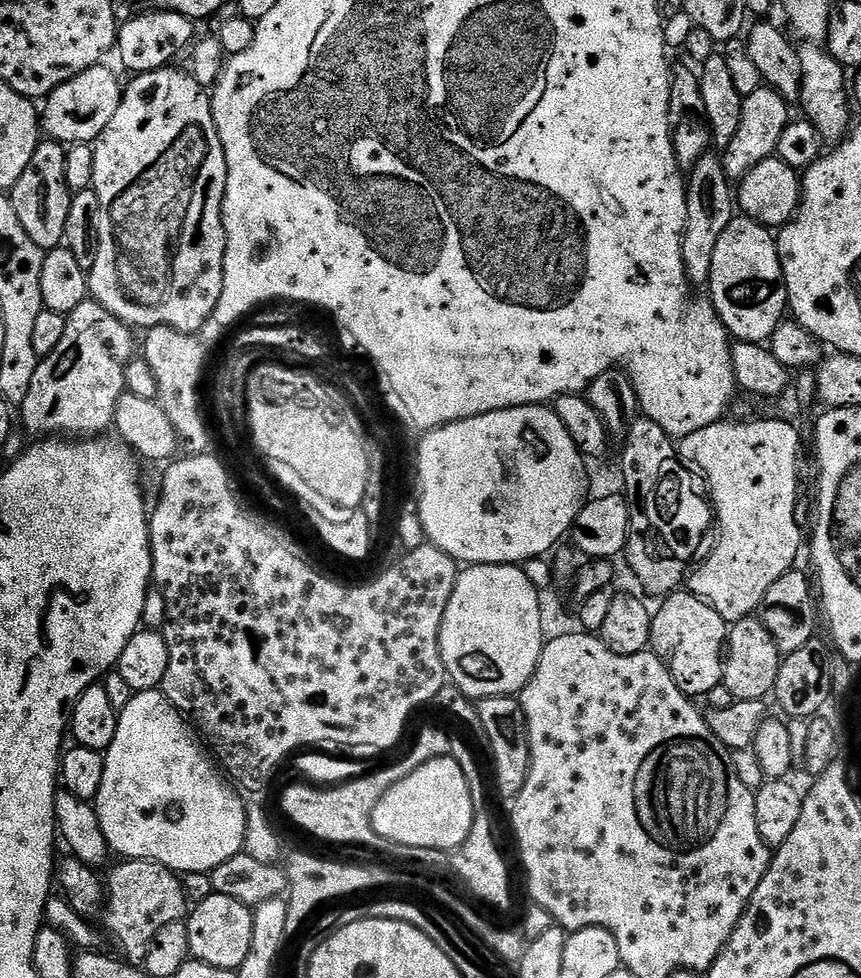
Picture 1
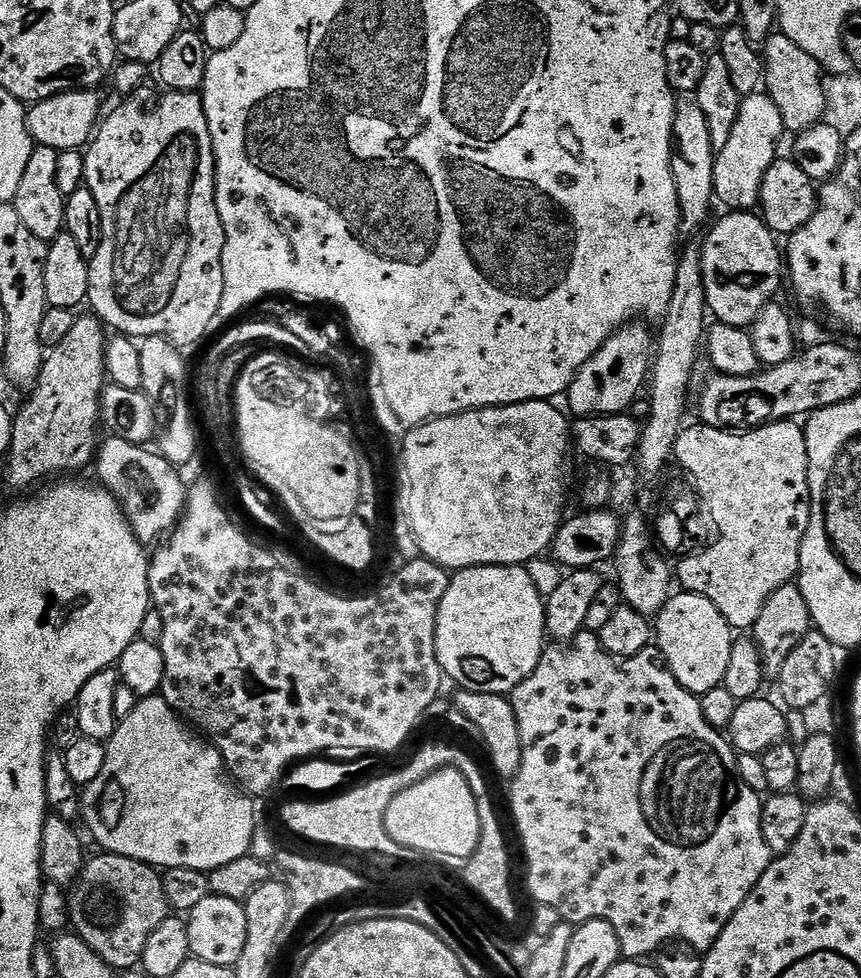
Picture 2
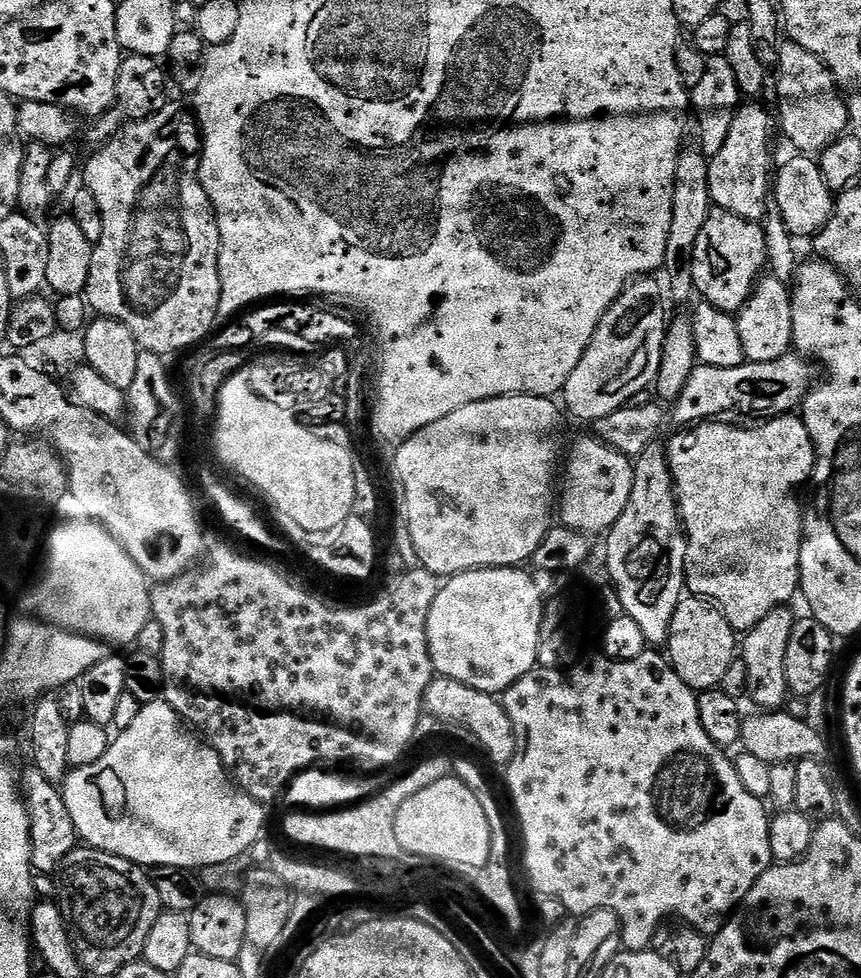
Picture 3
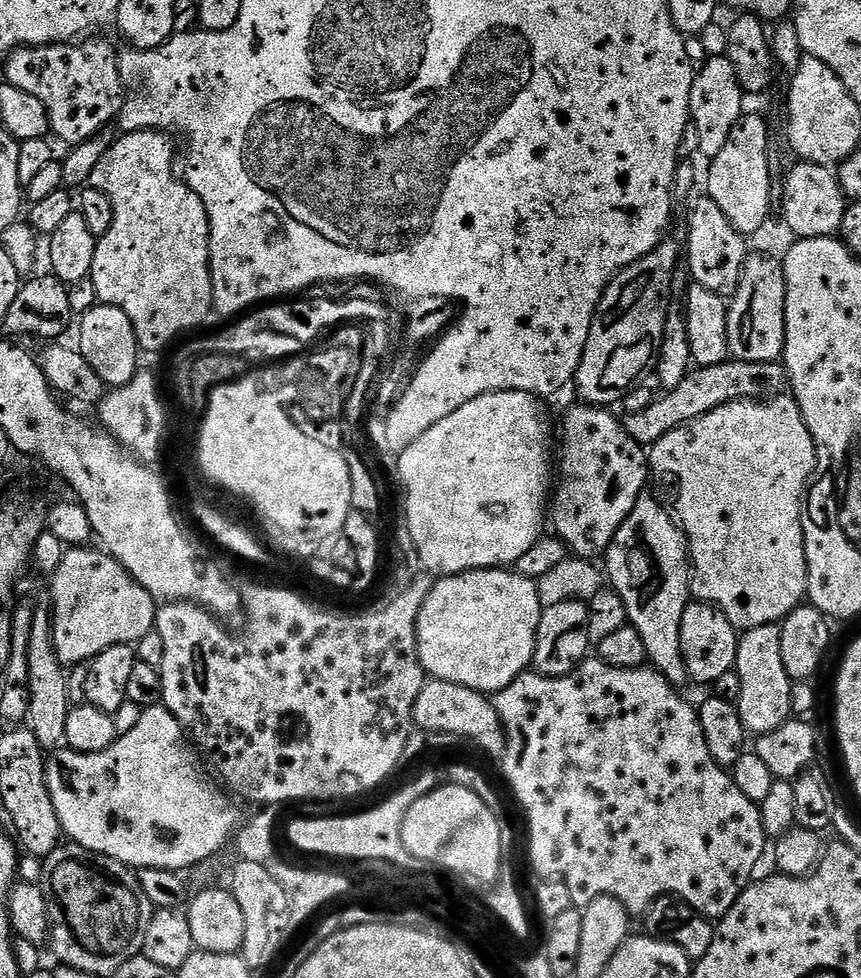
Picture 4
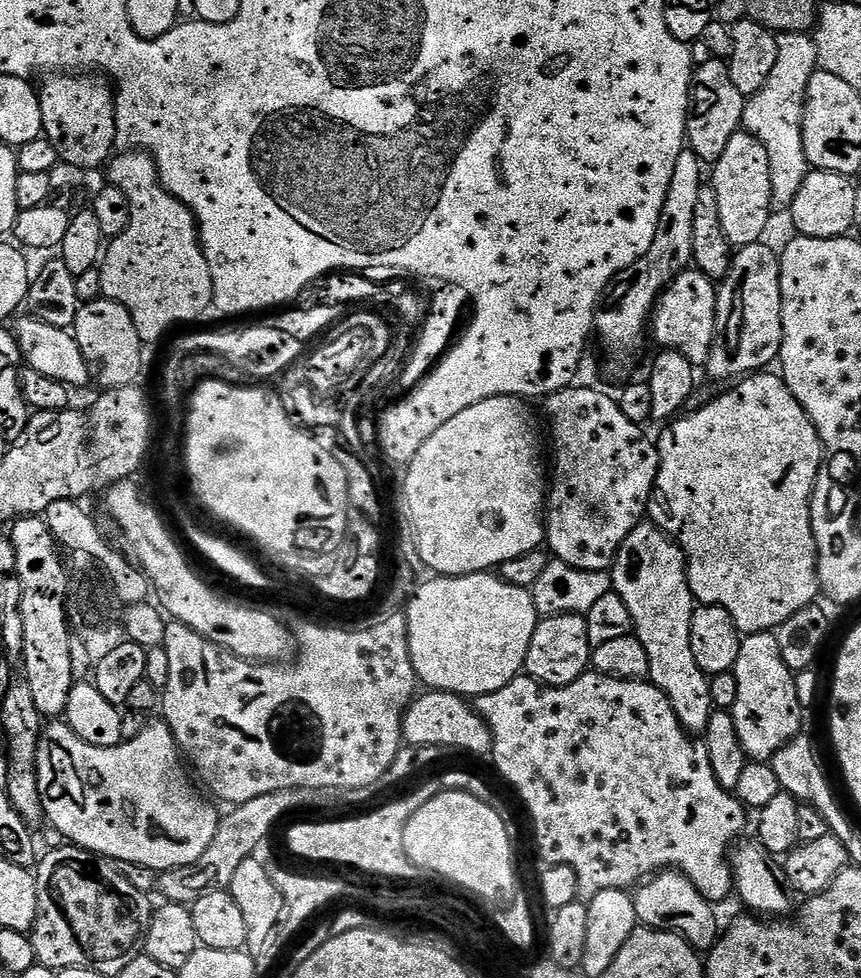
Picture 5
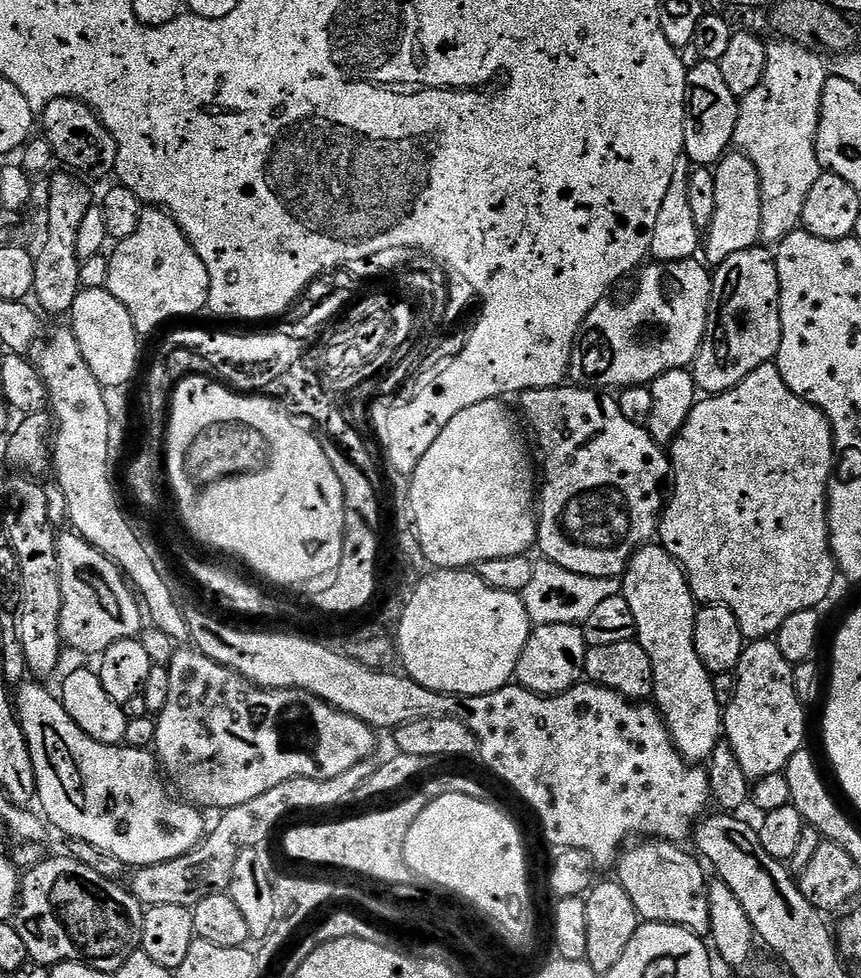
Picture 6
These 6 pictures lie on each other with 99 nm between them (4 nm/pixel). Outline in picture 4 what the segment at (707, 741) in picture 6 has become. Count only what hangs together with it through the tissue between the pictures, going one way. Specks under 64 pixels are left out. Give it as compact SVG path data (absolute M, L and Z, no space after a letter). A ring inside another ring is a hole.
M651 494L634 502L634 510L622 522L607 550L606 576L626 606L628 624L642 634L647 663L661 672L671 684L689 683L682 658L682 614L690 603L690 557L688 541L673 513L668 512Z

